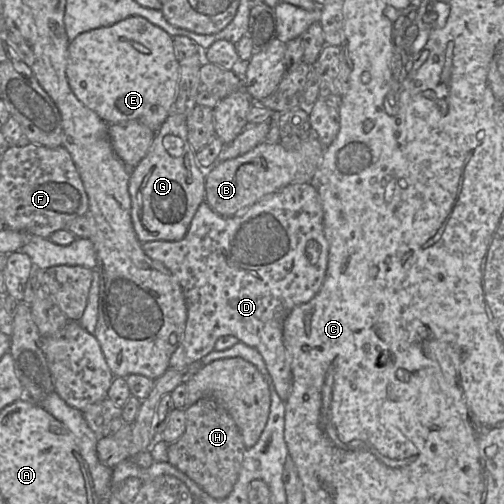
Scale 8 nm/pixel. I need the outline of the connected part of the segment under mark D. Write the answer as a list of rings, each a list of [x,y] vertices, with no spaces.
[[[311,183],[291,184],[231,217],[217,214],[204,201],[181,240],[145,242],[142,249],[149,258],[162,262],[172,272],[186,301],[184,335],[170,358],[169,367],[180,369],[201,360],[214,350],[218,338],[233,335],[261,354],[279,397],[287,401],[293,374],[283,342],[284,321],[295,307],[310,301],[320,291],[328,266],[323,209],[315,186]]]

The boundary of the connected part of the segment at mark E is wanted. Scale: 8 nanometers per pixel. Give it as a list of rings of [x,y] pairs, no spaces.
[[[130,16],[111,26],[83,32],[70,41],[66,76],[77,99],[105,123],[139,121],[157,132],[173,110],[178,93],[180,63],[175,56],[172,36],[141,16]]]

